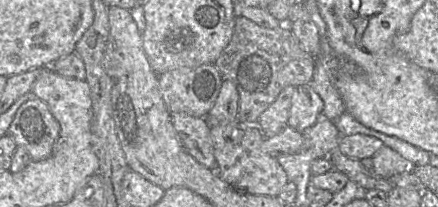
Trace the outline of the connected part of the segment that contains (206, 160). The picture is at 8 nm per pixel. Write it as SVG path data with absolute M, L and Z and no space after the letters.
M177 112L171 113L171 119L183 149L206 168L217 170L213 143L206 118Z

